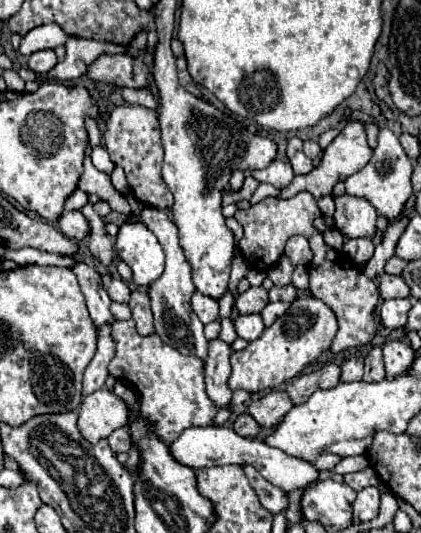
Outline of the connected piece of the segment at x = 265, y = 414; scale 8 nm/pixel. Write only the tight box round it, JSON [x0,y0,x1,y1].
[248,392,292,428]

